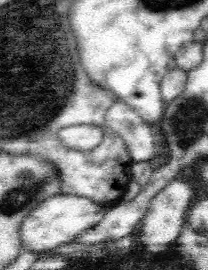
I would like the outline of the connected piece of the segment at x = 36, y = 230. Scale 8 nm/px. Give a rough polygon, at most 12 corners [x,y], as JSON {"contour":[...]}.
{"contour":[[58,194],[21,222],[21,246],[50,252],[100,224],[118,203]]}

